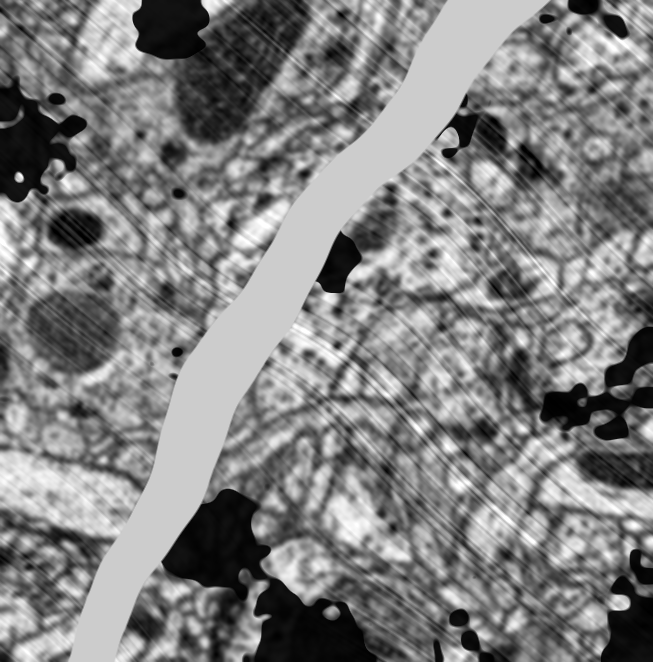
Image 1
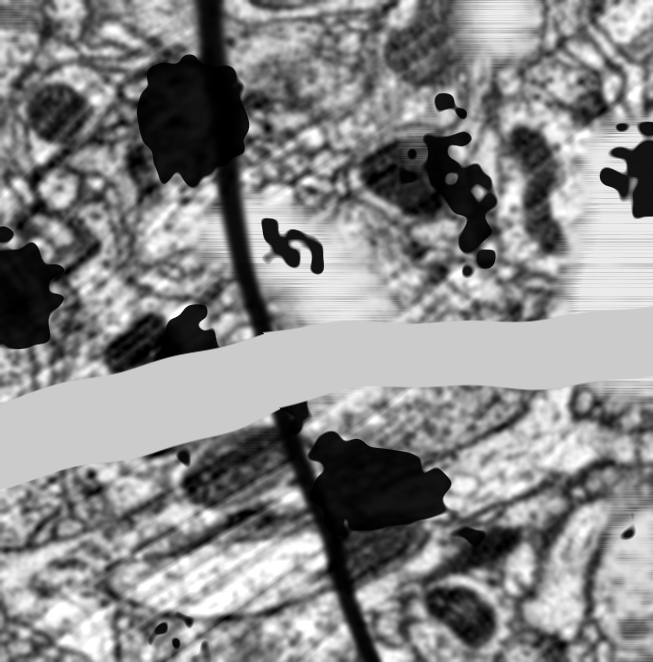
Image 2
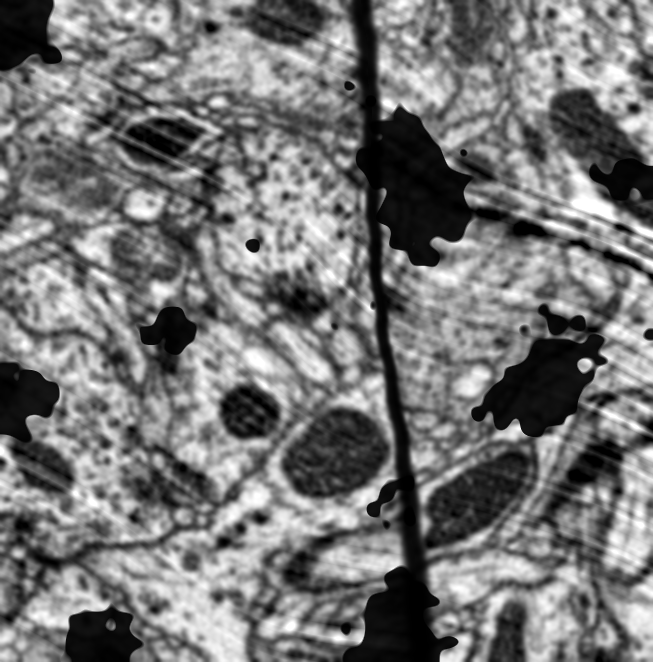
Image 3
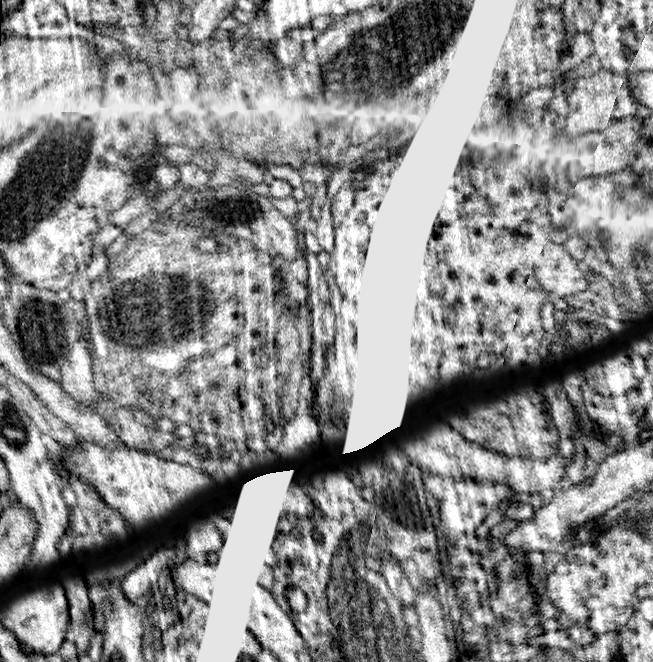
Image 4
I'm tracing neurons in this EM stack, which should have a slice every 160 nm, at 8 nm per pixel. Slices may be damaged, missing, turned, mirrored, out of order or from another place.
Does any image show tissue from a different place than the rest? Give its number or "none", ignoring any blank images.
none

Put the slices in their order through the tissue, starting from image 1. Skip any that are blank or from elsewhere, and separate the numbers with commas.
1, 4, 3, 2

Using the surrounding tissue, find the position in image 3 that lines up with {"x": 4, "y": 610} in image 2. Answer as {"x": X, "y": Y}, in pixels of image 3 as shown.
{"x": 124, "y": 605}

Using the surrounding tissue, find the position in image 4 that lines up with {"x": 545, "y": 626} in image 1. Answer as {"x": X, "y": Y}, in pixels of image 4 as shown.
{"x": 549, "y": 658}

